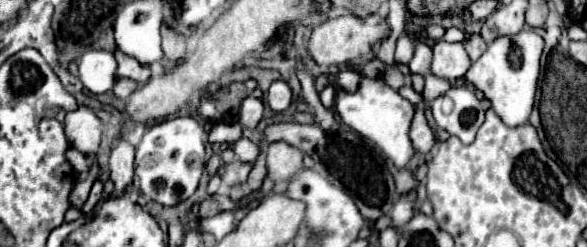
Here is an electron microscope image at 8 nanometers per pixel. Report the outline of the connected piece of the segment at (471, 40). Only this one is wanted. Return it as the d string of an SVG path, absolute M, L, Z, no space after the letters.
M471 34L465 42L465 50L467 50L467 54L469 54L469 58L475 62L481 54L483 54L483 50L487 48L487 42L483 42L483 38L479 36L479 34Z

